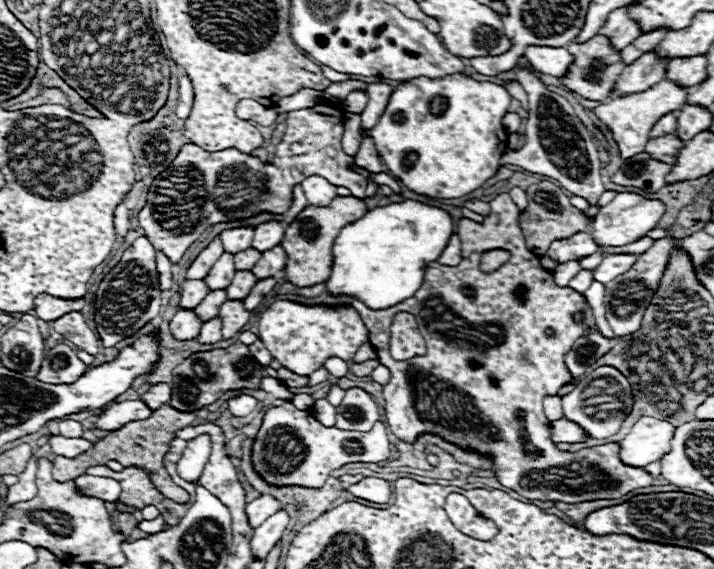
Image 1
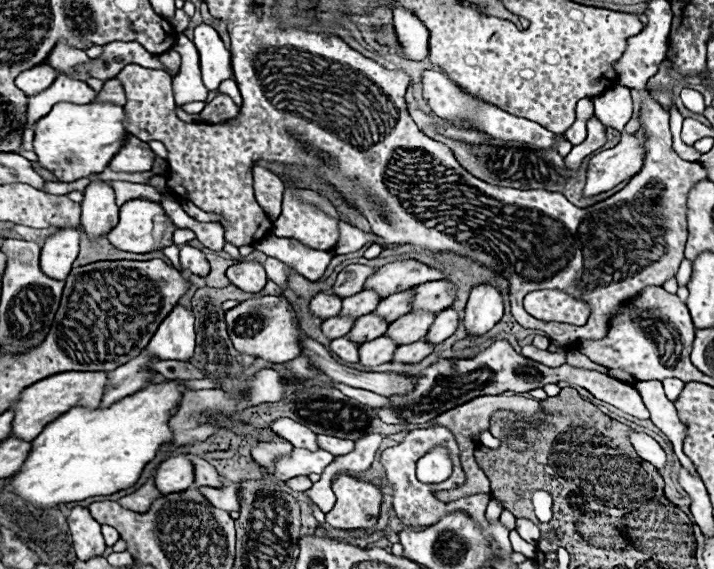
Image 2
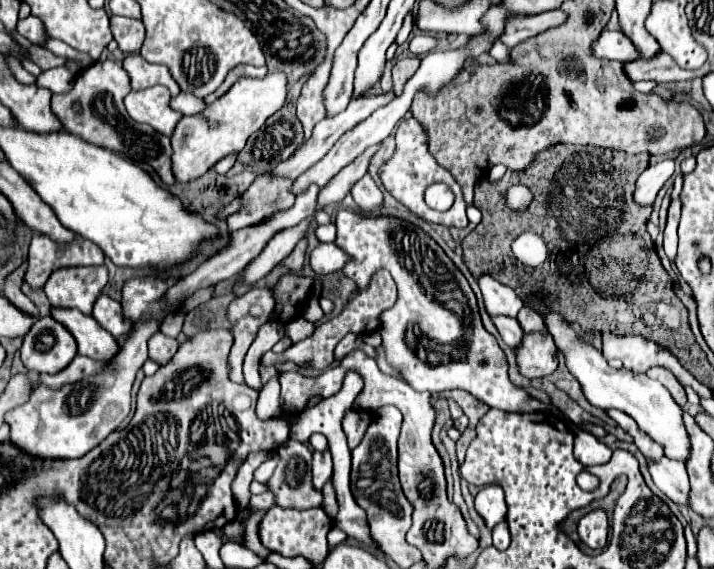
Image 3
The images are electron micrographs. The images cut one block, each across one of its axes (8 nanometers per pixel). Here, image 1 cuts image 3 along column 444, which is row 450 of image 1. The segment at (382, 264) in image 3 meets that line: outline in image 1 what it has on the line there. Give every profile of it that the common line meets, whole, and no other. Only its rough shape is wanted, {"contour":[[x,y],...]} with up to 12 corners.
{"contour":[[292,402],[266,412],[254,468],[276,486],[324,486],[388,460],[386,426],[328,428]]}

